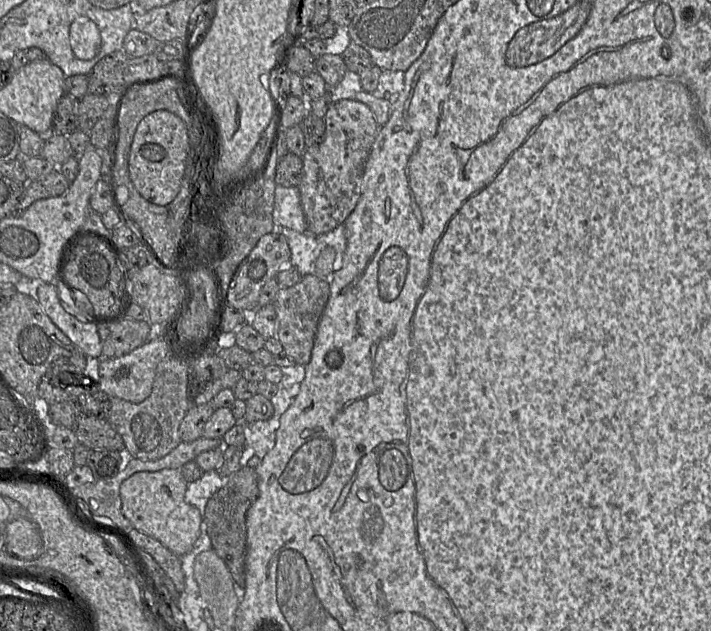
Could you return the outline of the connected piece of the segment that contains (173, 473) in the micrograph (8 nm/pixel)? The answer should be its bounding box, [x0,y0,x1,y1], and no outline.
[120,469,202,556]

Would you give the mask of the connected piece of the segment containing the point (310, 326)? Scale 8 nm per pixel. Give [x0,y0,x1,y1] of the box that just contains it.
[273,274,329,365]

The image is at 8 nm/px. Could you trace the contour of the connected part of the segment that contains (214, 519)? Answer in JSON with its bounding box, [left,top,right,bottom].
[203,467,259,590]

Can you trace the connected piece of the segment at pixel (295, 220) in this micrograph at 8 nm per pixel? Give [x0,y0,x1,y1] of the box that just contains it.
[273,184,307,232]

